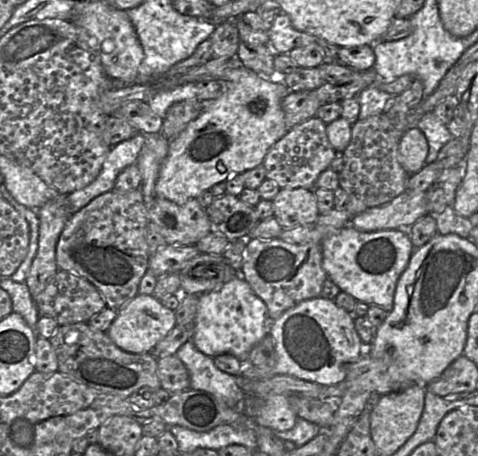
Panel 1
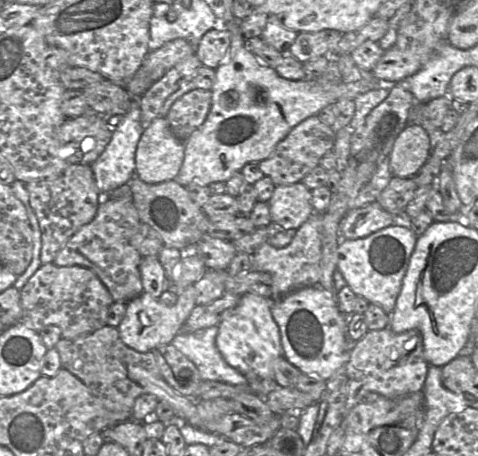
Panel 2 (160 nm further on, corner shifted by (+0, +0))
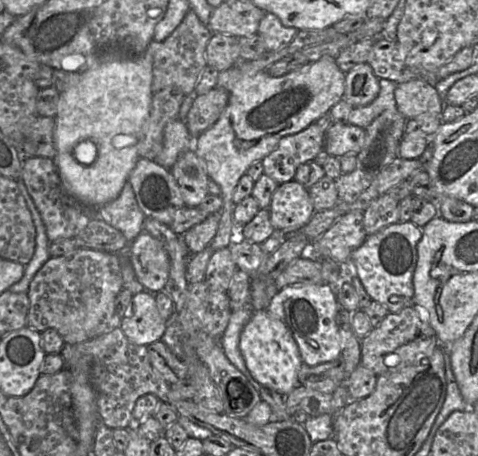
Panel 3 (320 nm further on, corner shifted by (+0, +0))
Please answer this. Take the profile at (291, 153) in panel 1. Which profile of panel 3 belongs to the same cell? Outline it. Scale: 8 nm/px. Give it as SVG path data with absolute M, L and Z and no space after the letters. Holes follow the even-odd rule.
M315 122L301 132L282 137L277 147L262 160L263 172L278 185L294 180L301 164L313 161L324 150L325 131Z

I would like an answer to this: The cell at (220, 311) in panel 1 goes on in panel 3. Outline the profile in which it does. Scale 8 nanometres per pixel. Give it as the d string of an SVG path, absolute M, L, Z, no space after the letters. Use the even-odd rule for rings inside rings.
M266 310L255 311L240 335L239 349L253 378L263 387L283 396L300 386L298 373L303 362L299 348L284 322L273 318Z

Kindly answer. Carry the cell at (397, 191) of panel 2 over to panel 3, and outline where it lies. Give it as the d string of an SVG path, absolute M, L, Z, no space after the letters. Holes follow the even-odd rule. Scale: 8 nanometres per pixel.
M388 193L371 202L363 212L363 226L367 236L398 222L399 202Z

